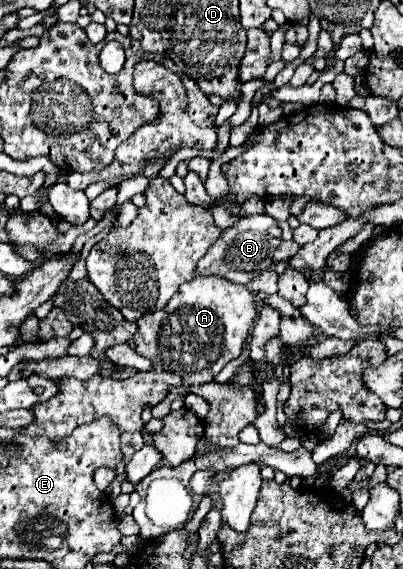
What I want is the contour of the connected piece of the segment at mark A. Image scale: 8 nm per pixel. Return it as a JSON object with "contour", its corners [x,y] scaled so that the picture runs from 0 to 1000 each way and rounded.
{"contour":[[[481,485],[476,496],[452,499],[437,520],[397,545],[352,555],[342,583],[333,587],[337,619],[382,636],[377,654],[337,654],[313,668],[273,668],[233,661],[223,668],[154,664],[149,689],[109,710],[89,710],[79,724],[89,738],[55,756],[60,766],[119,766],[154,773],[184,752],[228,742],[233,735],[273,731],[303,759],[347,756],[357,749],[347,728],[357,710],[392,710],[417,678],[481,678],[526,671],[526,664],[581,629],[596,626],[605,601],[635,562],[635,531],[615,503],[576,499],[551,485]]]}

